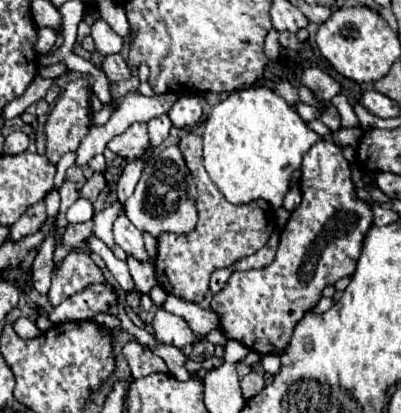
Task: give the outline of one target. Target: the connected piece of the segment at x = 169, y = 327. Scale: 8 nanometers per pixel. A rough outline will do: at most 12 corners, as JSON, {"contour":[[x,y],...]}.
{"contour":[[163,308],[155,314],[157,340],[183,348],[195,340],[187,322]]}

